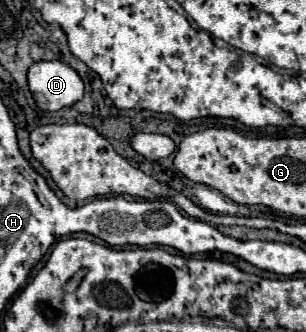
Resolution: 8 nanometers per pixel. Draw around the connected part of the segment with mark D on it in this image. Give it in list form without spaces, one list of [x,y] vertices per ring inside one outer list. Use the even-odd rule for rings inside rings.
[[[59,60],[35,62],[27,78],[29,90],[41,110],[73,106],[83,98],[83,80],[71,66]]]

